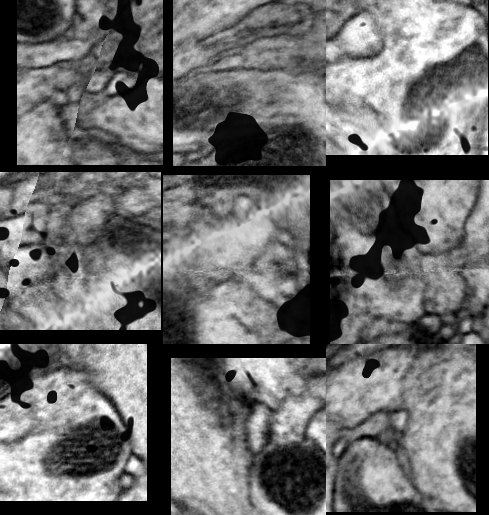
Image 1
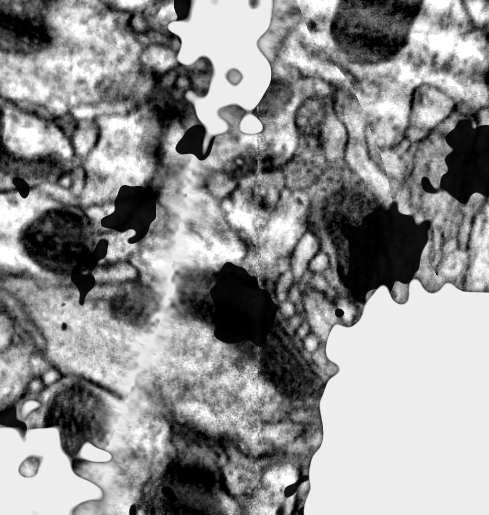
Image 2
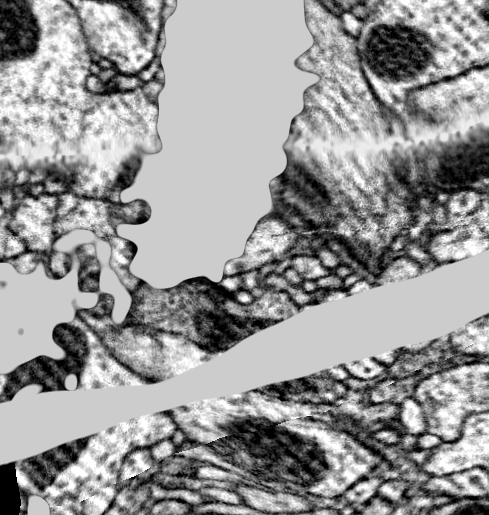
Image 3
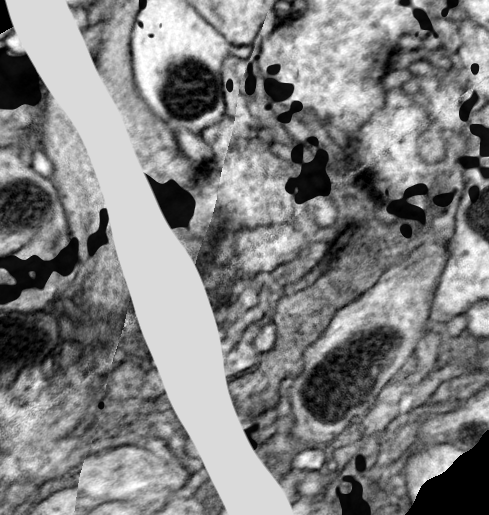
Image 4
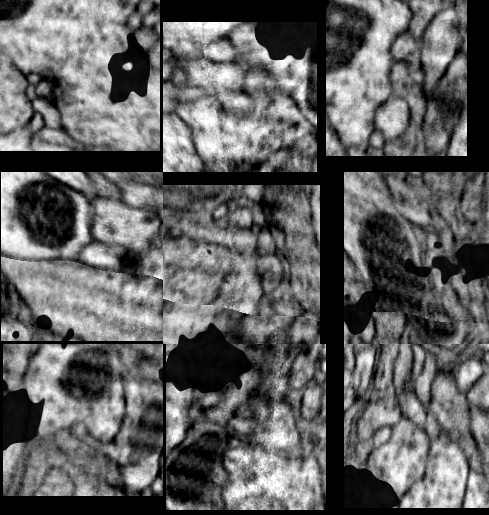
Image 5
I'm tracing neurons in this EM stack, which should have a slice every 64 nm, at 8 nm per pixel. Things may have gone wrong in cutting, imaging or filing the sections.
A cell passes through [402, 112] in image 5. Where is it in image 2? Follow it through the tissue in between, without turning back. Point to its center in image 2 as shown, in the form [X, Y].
[431, 107]

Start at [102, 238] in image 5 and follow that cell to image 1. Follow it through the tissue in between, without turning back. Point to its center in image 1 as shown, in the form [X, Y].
[288, 424]

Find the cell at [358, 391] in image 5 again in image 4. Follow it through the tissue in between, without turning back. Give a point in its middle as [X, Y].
[243, 356]

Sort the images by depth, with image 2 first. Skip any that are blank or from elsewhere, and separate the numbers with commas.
2, 1, 3, 4, 5

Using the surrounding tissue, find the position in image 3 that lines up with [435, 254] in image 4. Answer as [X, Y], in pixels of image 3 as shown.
[130, 350]

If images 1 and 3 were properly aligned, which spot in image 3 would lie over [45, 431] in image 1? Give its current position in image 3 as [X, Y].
[442, 80]

